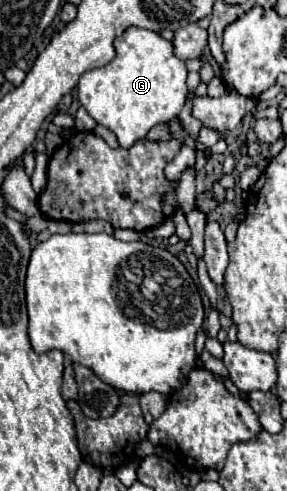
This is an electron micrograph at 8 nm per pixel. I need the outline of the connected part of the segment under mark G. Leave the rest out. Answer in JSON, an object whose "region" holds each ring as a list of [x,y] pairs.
{"region":[[[127,28],[115,38],[115,58],[103,68],[85,72],[77,86],[81,106],[97,124],[109,128],[121,148],[131,148],[159,122],[171,122],[183,108],[187,96],[185,62],[173,54],[173,44],[157,32],[145,28]]]}

